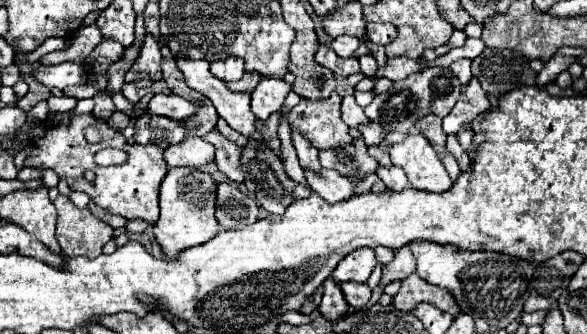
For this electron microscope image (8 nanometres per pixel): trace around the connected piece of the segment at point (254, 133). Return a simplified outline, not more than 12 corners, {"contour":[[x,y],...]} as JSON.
{"contour":[[176,56],[188,88],[204,94],[232,130],[264,142],[250,94],[232,92],[206,60]]}

